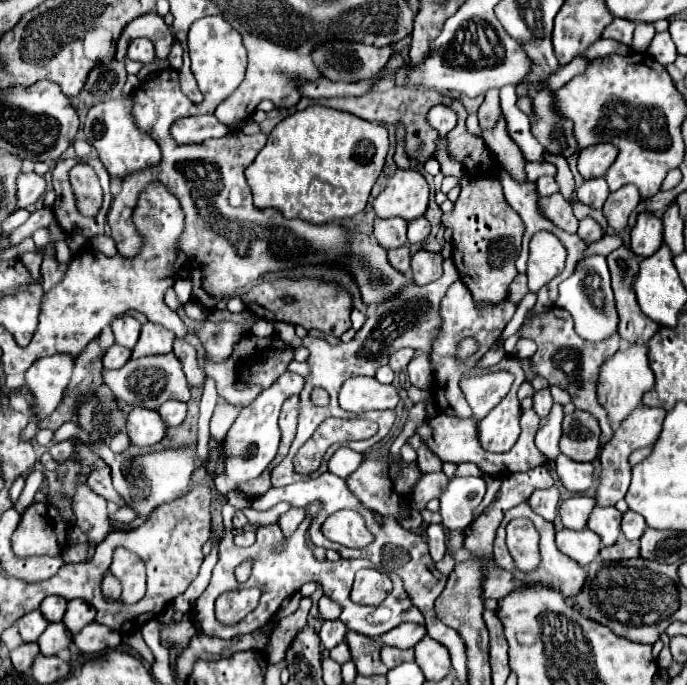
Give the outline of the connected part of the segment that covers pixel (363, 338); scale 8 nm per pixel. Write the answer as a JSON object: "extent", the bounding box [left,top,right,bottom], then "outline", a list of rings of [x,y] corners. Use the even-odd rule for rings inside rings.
{"extent":[271,259,459,487],"outline":[[[445,259],[443,261],[443,277],[429,283],[429,285],[409,285],[405,291],[401,291],[395,299],[391,299],[389,303],[381,303],[381,305],[375,305],[375,307],[369,307],[367,311],[367,321],[365,325],[359,329],[359,333],[355,333],[355,337],[349,341],[349,343],[339,343],[339,345],[329,345],[327,341],[323,339],[315,339],[315,337],[305,337],[303,339],[303,347],[309,351],[309,359],[307,359],[307,365],[311,367],[311,373],[305,377],[305,385],[303,385],[303,391],[301,391],[301,415],[299,415],[299,425],[297,425],[297,435],[295,435],[295,441],[291,445],[291,451],[289,455],[271,471],[271,483],[273,487],[283,487],[283,485],[289,485],[293,481],[301,481],[305,479],[301,473],[295,471],[293,467],[293,457],[297,455],[297,451],[305,445],[305,441],[313,435],[313,431],[329,417],[365,417],[365,419],[375,419],[379,421],[379,431],[369,437],[367,441],[353,441],[349,443],[349,449],[357,451],[357,453],[365,453],[371,445],[375,445],[377,441],[381,441],[389,429],[393,427],[393,421],[395,421],[394,410],[374,410],[367,411],[367,413],[361,413],[361,415],[351,415],[347,411],[343,411],[339,405],[337,405],[337,391],[341,387],[341,381],[345,381],[347,377],[355,377],[355,375],[363,375],[365,371],[377,371],[381,365],[387,365],[387,359],[389,359],[389,353],[401,349],[401,347],[411,347],[411,349],[421,349],[421,351],[429,351],[431,349],[431,341],[433,341],[433,335],[437,333],[437,323],[439,323],[439,317],[437,317],[437,309],[439,309],[439,301],[441,297],[445,295],[447,287],[451,283],[455,283],[459,279],[459,273],[453,265],[451,259]],[[315,387],[323,387],[327,393],[329,393],[329,405],[325,407],[315,407],[311,401],[309,401],[309,395]]]}

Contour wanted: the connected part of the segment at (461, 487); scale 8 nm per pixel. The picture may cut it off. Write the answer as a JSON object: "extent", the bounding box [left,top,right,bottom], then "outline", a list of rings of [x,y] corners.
{"extent":[441,477,485,529],"outline":[[[453,477],[441,491],[441,517],[447,529],[467,529],[475,519],[473,513],[485,495],[481,477]]]}

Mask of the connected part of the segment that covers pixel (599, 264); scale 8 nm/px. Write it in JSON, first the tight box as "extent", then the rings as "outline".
{"extent":[555,255,617,341],"outline":[[[589,255],[581,259],[575,267],[575,273],[559,285],[559,299],[555,305],[573,315],[575,329],[583,339],[601,341],[609,337],[617,329],[617,311],[611,291],[607,259],[603,255]]]}

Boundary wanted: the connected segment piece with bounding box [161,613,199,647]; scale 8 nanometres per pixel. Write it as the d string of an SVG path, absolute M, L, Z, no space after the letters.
M191 613L183 615L183 619L181 619L179 623L171 625L171 627L161 625L161 639L175 641L175 643L179 643L179 645L183 645L183 647L187 647L187 645L189 645L189 639L191 639L193 635L197 635L197 633L199 633L199 625L197 625L197 621L191 617Z

